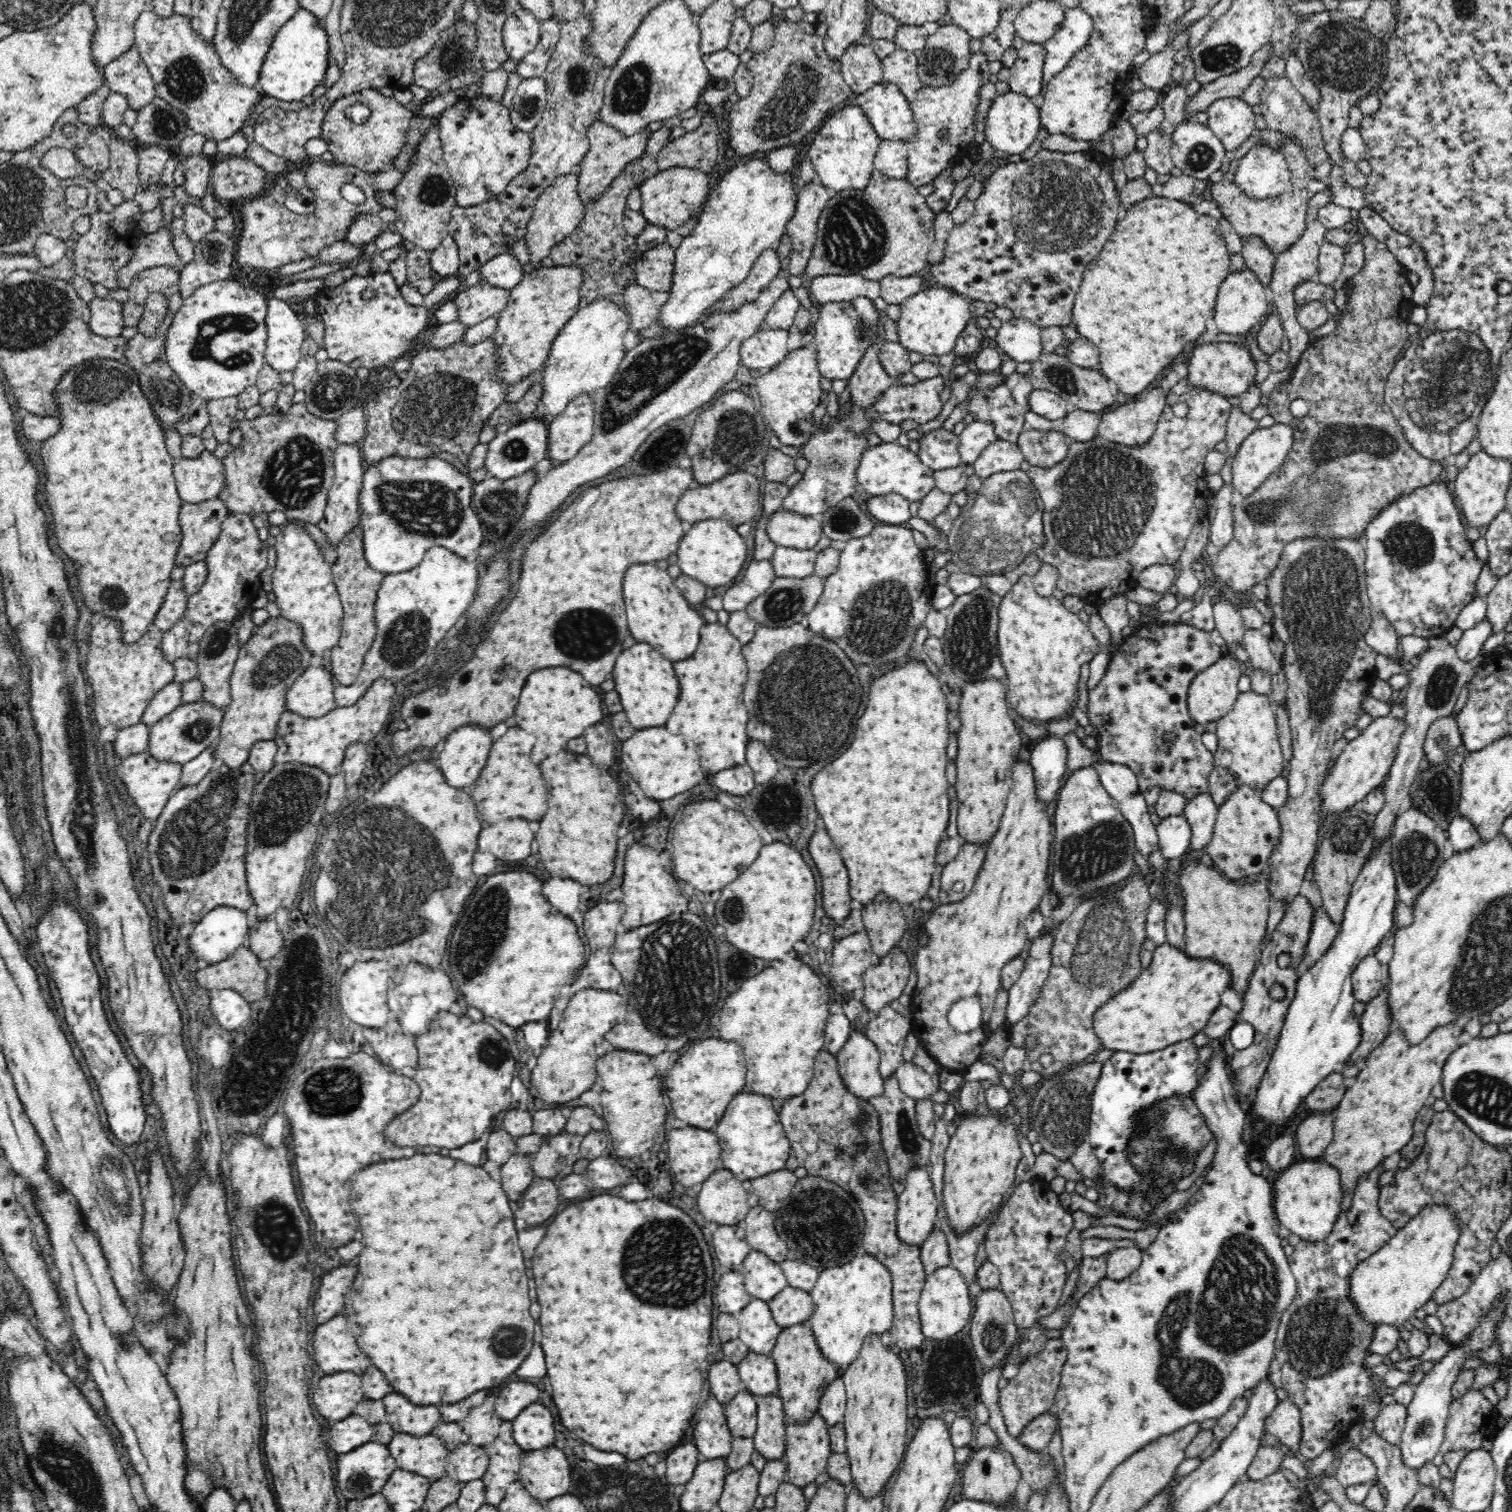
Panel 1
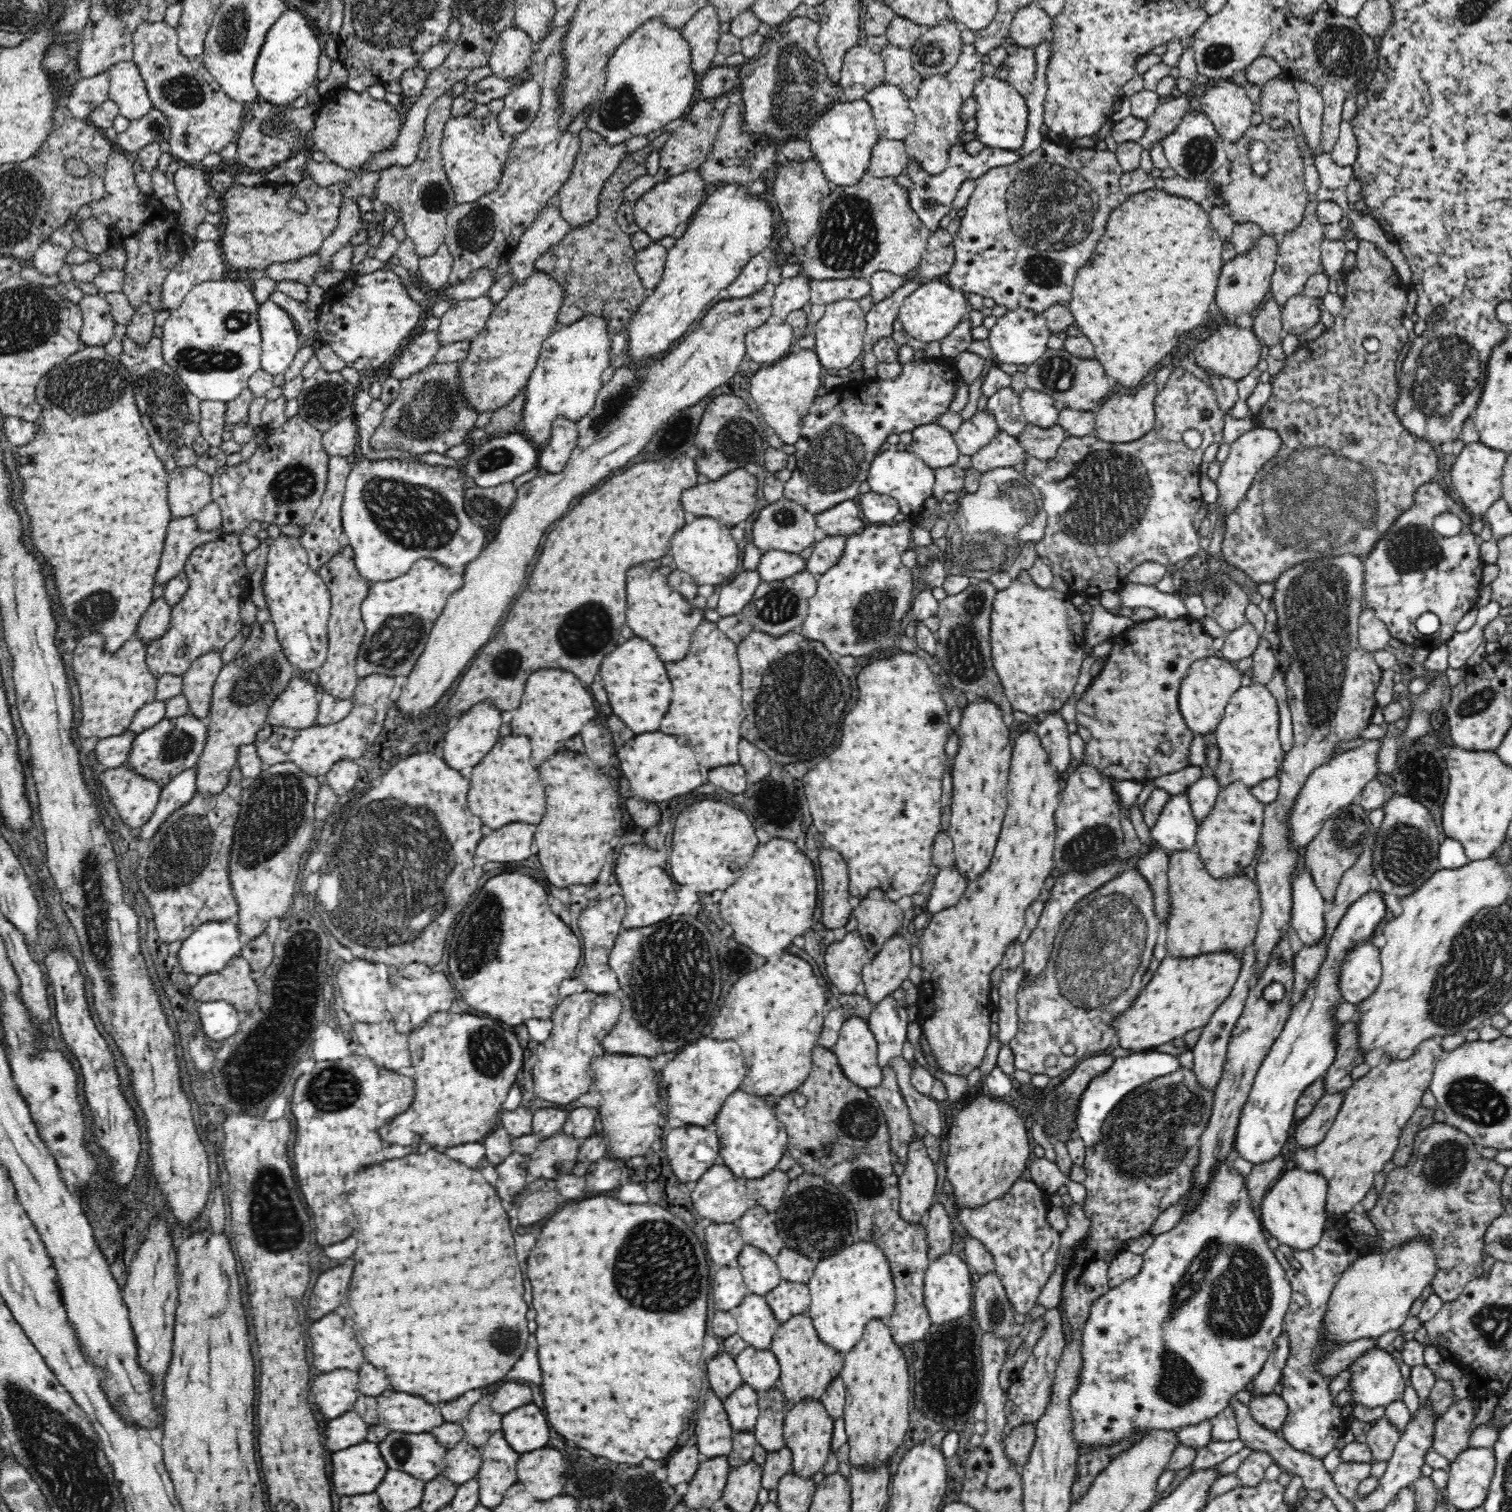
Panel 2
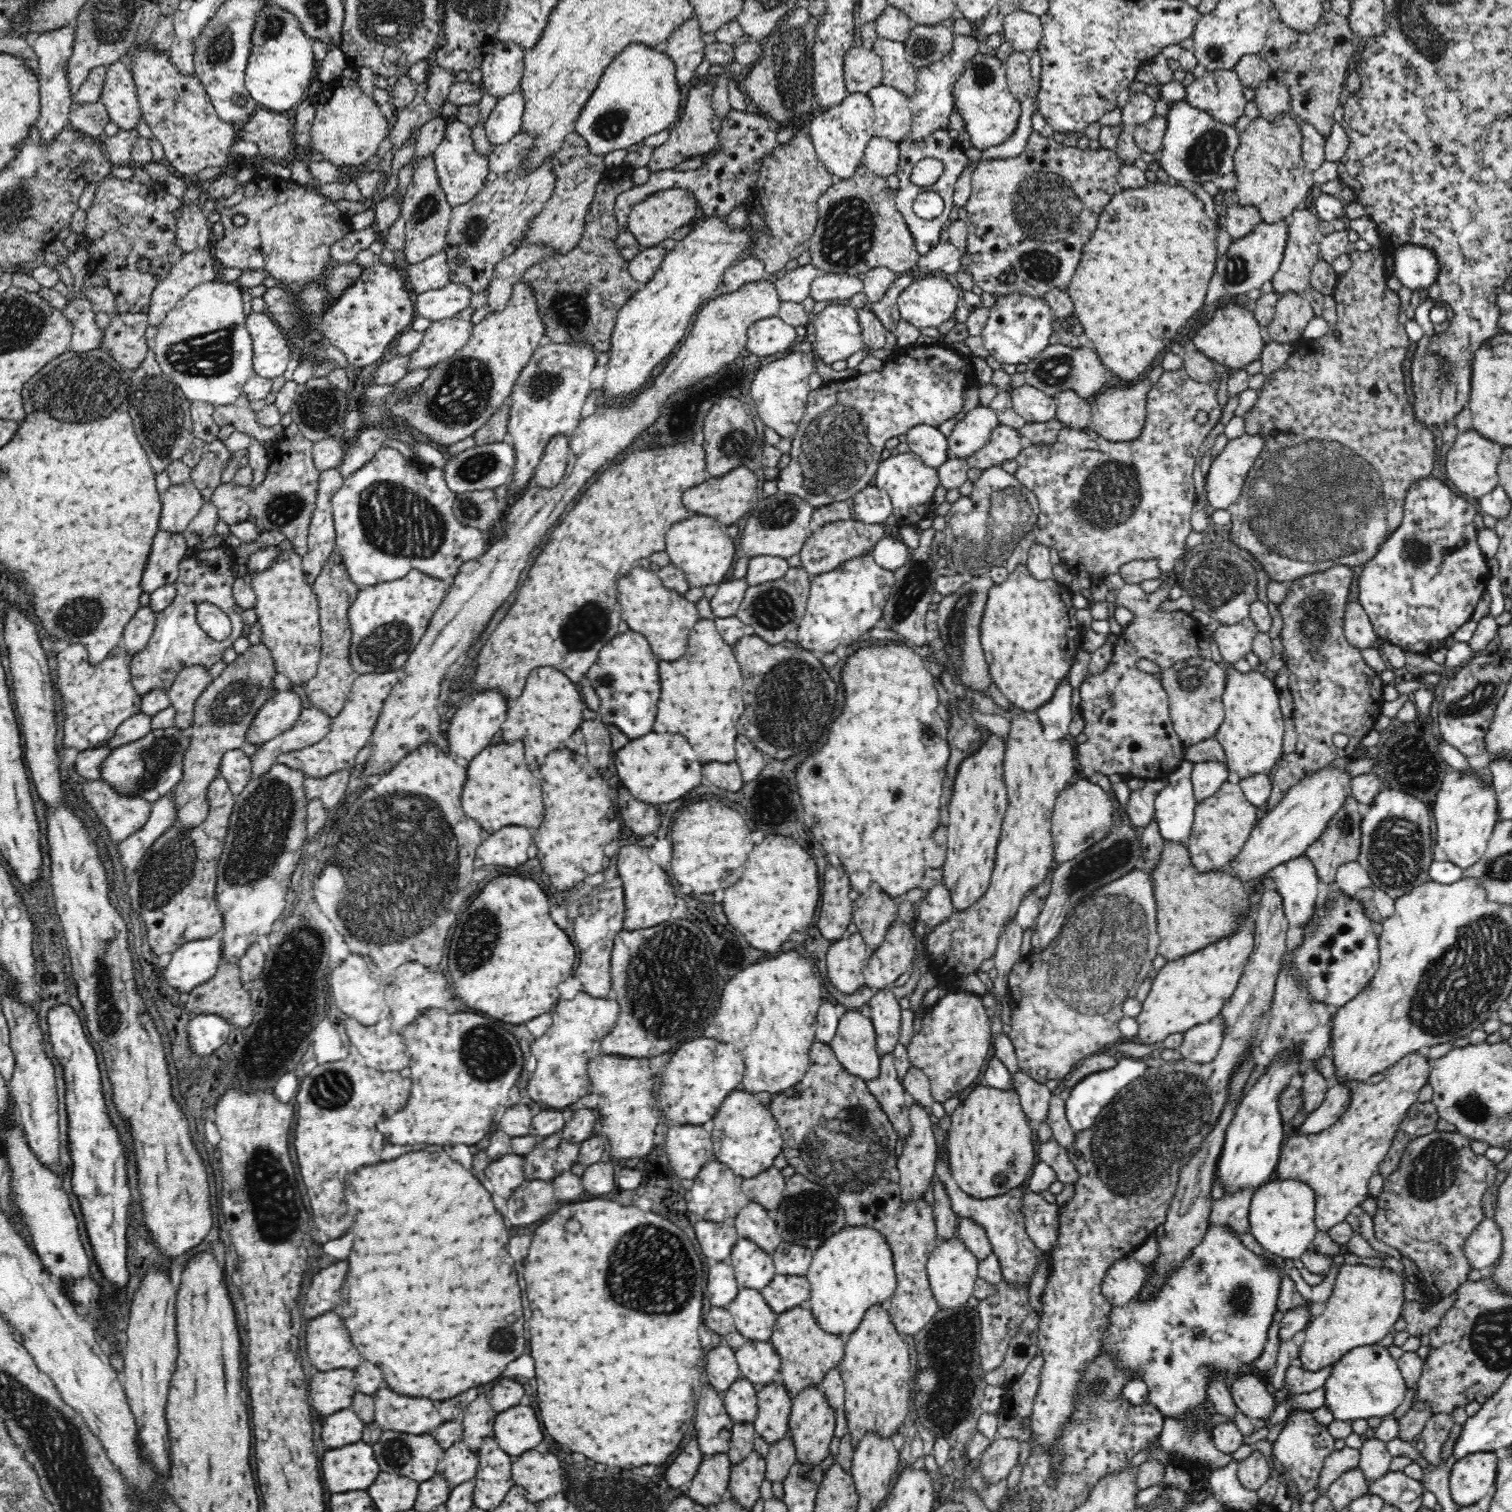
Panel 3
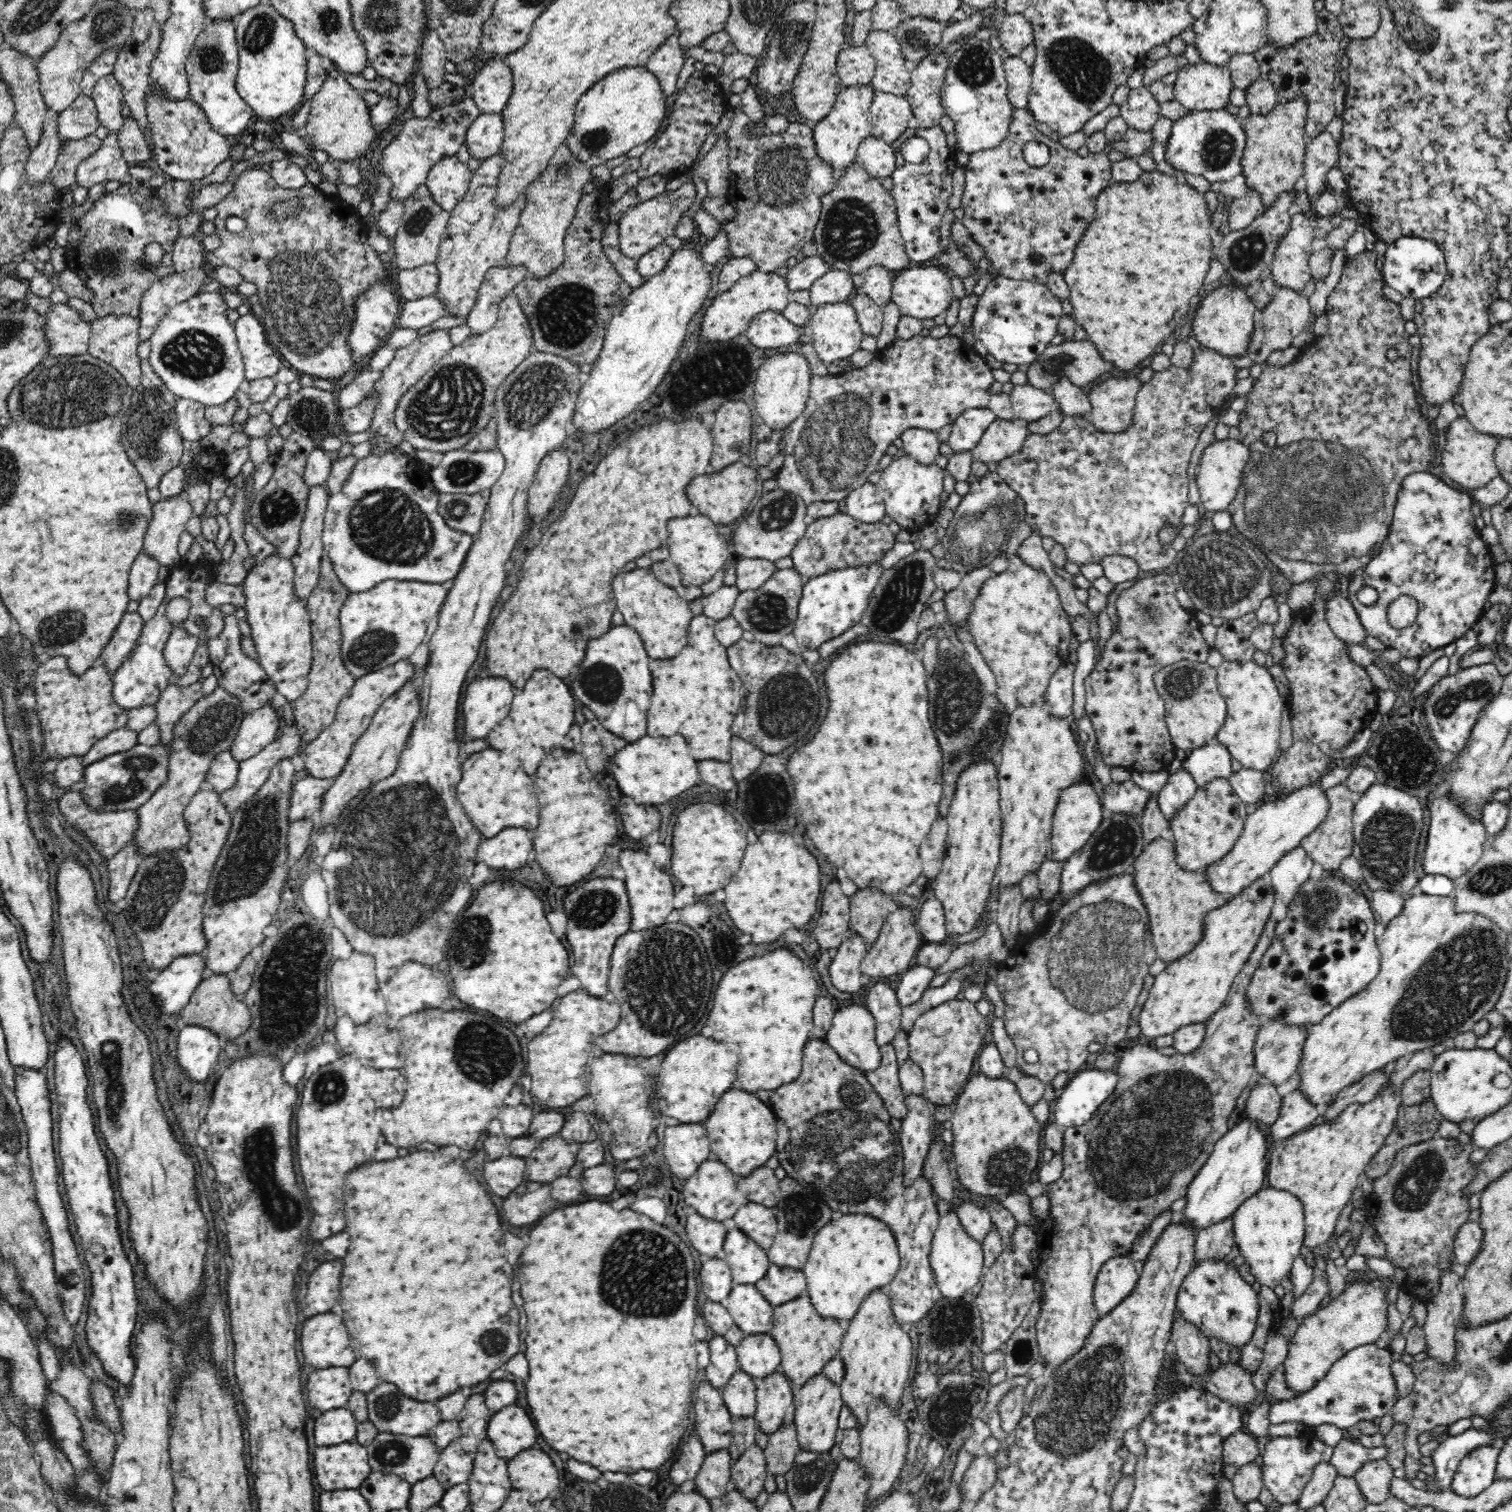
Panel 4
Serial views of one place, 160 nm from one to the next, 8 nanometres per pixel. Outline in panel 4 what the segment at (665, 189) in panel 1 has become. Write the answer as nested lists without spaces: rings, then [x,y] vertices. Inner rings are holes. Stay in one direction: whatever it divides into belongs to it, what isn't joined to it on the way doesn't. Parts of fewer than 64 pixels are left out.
[[[689,180],[683,183],[675,192],[669,194],[663,192],[656,198],[651,198],[646,202],[630,207],[617,222],[618,249],[620,249],[620,253],[624,257],[638,260],[655,246],[662,245],[668,236],[674,235],[680,216],[695,201],[696,193],[695,182]]]

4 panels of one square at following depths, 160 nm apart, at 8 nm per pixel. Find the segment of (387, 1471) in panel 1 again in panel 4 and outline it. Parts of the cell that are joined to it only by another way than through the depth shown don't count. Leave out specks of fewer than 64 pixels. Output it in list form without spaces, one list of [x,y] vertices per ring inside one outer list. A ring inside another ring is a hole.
[[[346,1442],[338,1446],[318,1446],[314,1450],[314,1474],[322,1490],[348,1490],[358,1488],[370,1474],[366,1448],[360,1444]]]

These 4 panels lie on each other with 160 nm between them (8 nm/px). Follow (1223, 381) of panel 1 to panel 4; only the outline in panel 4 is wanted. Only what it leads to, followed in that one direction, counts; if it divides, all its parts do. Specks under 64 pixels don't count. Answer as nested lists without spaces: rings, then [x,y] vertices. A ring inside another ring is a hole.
[[[1217,284],[1202,300],[1197,302],[1198,308],[1193,317],[1193,332],[1202,347],[1216,351],[1226,357],[1243,355],[1251,342],[1254,330],[1254,318],[1258,312],[1257,306],[1235,284]]]

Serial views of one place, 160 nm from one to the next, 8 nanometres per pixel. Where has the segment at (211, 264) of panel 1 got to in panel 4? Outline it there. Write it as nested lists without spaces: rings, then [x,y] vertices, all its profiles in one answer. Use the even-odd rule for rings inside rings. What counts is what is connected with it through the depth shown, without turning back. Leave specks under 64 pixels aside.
[[[203,269],[172,273],[150,284],[140,302],[138,339],[150,340],[159,322],[177,304],[198,295],[198,288],[209,281]]]

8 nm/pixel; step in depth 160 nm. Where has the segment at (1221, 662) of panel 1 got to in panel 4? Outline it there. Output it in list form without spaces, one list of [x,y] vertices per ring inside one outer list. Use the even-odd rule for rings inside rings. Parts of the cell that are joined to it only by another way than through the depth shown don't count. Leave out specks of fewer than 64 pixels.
[[[1181,660],[1155,674],[1155,688],[1165,700],[1165,721],[1175,748],[1187,752],[1204,746],[1217,736],[1227,706],[1217,684],[1216,669],[1208,663]]]

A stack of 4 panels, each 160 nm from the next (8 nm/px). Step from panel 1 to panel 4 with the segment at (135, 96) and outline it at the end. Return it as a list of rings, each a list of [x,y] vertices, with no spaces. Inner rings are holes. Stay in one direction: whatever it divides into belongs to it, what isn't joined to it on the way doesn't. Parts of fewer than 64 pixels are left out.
[[[109,74],[100,78],[94,84],[90,97],[96,107],[98,124],[105,126],[110,132],[120,129],[124,120],[120,107],[124,95],[116,77]]]

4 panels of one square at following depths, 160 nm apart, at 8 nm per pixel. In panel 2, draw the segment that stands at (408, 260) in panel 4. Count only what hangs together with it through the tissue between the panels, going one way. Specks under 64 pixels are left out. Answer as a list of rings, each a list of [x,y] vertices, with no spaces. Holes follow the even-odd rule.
[[[451,90],[438,96],[428,109],[425,120],[424,138],[415,161],[410,166],[392,165],[378,174],[374,186],[374,196],[384,205],[390,204],[404,222],[405,233],[414,243],[414,249],[420,257],[434,254],[445,243],[447,233],[447,216],[452,207],[457,205],[452,185],[442,166],[441,145],[443,130],[450,116],[452,106]]]

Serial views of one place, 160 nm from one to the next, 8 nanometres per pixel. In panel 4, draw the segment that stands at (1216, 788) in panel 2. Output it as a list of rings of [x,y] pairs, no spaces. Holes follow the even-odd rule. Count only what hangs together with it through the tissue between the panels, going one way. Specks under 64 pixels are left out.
[[[1221,742],[1208,743],[1189,751],[1183,761],[1174,759],[1167,770],[1174,772],[1178,768],[1185,768],[1198,786],[1204,786],[1214,778],[1228,779],[1233,773],[1232,758],[1230,751]]]

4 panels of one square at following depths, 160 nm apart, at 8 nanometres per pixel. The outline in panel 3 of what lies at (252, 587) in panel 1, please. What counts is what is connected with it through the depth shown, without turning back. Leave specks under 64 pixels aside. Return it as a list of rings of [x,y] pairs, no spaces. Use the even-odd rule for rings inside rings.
[[[227,546],[204,548],[192,558],[188,554],[188,558],[181,559],[178,578],[174,582],[176,587],[174,600],[170,602],[170,606],[166,606],[165,610],[157,614],[148,644],[130,659],[128,668],[130,683],[138,695],[144,696],[154,689],[167,691],[174,678],[186,667],[202,666],[209,671],[212,665],[222,658],[224,650],[242,634],[242,620],[234,612],[235,602],[232,597],[232,583],[235,578],[230,570],[232,564],[235,564],[234,559],[234,550]],[[201,602],[215,604],[228,616],[232,623],[228,638],[214,640],[202,632],[195,620],[196,606]]]

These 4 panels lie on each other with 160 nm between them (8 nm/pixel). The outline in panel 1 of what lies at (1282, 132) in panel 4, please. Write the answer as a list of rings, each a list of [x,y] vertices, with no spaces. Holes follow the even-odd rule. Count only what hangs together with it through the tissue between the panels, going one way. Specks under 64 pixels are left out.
[[[1268,127],[1262,130],[1254,130],[1254,134],[1249,137],[1239,149],[1235,151],[1235,157],[1231,162],[1229,171],[1222,177],[1219,182],[1213,184],[1211,188],[1213,200],[1223,216],[1231,222],[1235,231],[1242,239],[1246,236],[1260,237],[1269,248],[1275,248],[1280,252],[1284,248],[1294,244],[1300,238],[1302,232],[1306,228],[1305,216],[1307,214],[1307,206],[1310,200],[1306,185],[1312,178],[1312,170],[1310,162],[1306,161],[1306,153],[1302,153],[1302,149],[1294,139],[1284,135],[1279,131],[1270,130]],[[1259,137],[1266,140],[1266,145],[1274,150],[1282,153],[1288,163],[1290,170],[1290,184],[1292,188],[1282,192],[1280,196],[1272,196],[1272,198],[1264,198],[1264,200],[1256,200],[1250,198],[1244,191],[1234,182],[1234,173],[1236,172],[1239,160],[1256,144]]]

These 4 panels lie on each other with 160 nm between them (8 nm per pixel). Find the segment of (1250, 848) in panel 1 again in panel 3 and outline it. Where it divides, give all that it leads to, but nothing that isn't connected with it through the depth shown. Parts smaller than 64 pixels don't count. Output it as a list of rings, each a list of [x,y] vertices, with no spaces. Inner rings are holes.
[[[1222,782],[1212,796],[1197,802],[1190,837],[1184,844],[1191,864],[1202,873],[1230,865],[1248,841],[1257,820],[1256,807],[1246,800],[1240,785]]]

